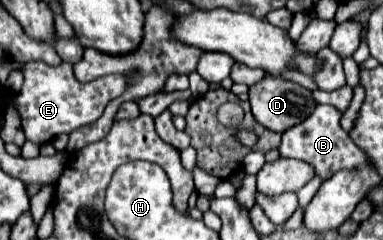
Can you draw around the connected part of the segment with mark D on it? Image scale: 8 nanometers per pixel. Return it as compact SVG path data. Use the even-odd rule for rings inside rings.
M264 76L264 80L250 86L248 102L252 106L254 118L264 128L268 128L272 132L280 132L280 134L286 132L288 128L300 124L302 120L306 120L306 116L310 116L310 112L316 108L316 102L314 102L310 90L296 86L296 84L290 84L286 80L278 80L276 76Z

